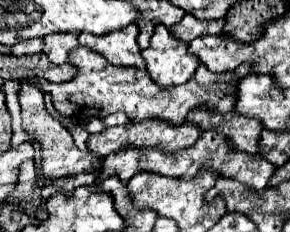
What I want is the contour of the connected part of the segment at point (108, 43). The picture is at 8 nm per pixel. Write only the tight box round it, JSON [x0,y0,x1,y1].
[79,25,145,69]

